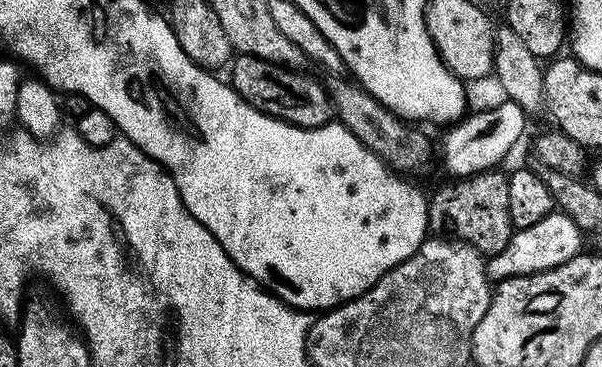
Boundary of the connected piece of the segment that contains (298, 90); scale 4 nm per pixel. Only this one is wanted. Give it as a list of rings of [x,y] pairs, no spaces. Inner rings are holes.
[[[237,54],[231,63],[233,71],[227,75],[237,95],[247,104],[251,104],[259,112],[290,126],[302,126],[305,130],[313,130],[316,126],[324,126],[334,117],[333,102],[329,99],[329,91],[301,70],[288,70],[286,66],[276,66],[262,58],[250,54]]]

